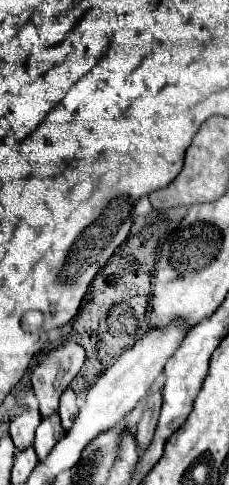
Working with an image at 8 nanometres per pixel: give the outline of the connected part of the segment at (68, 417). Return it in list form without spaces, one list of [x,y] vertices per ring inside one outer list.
[[[66,389],[60,397],[60,407],[58,407],[58,415],[62,421],[62,427],[66,431],[70,431],[76,415],[78,415],[78,405],[76,405],[76,393],[72,389]]]

